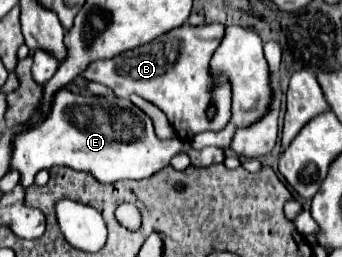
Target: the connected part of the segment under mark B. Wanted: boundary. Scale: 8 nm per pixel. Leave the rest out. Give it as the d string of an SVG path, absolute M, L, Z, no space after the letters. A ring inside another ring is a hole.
M220 23L202 25L202 27L184 25L154 39L148 45L120 53L114 59L92 61L80 73L80 77L114 89L116 97L130 97L132 93L144 97L146 101L154 103L168 115L170 123L174 125L182 141L190 141L194 135L202 131L224 129L224 125L230 119L232 91L228 83L220 83L214 91L210 91L210 71L208 71L208 63L216 47L220 45L222 35L224 35L224 25ZM212 101L216 103L218 113L214 119L208 119L206 109Z

